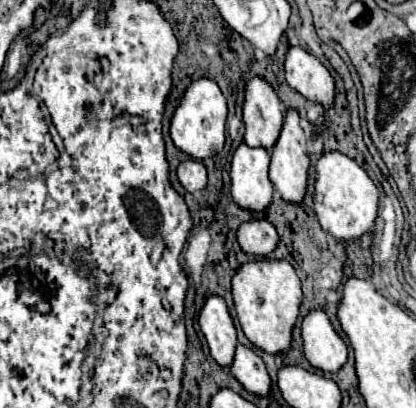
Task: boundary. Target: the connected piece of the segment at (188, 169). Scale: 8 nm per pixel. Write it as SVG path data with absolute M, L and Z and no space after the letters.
M188 159L184 163L178 165L178 181L184 185L186 191L194 193L194 191L202 191L208 185L208 173L206 167L196 161L196 159Z

